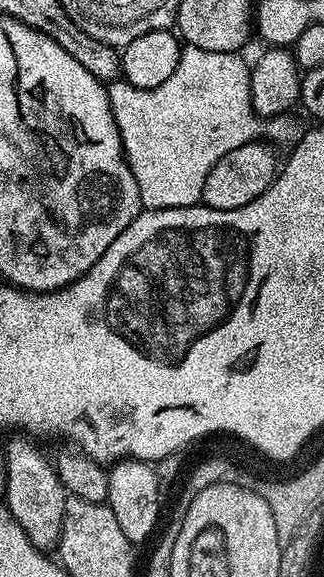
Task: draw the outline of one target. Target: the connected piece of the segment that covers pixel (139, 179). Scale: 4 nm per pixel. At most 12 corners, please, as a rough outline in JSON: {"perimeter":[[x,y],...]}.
{"perimeter":[[186,46],[106,86],[147,210],[196,206],[232,148],[286,142],[241,53]]}

